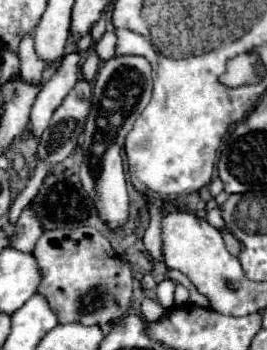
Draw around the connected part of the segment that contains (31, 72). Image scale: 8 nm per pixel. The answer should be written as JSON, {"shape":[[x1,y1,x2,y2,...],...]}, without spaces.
{"shape":[[25,36,19,44,19,60,21,60,21,76,19,80,25,84,41,84,43,72,47,68,45,62,41,62,33,48,33,36]]}

